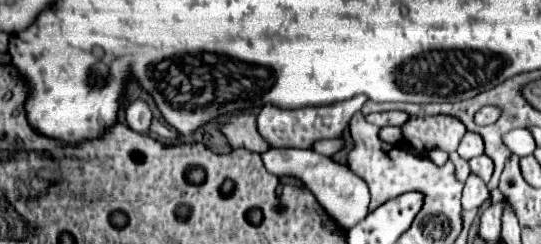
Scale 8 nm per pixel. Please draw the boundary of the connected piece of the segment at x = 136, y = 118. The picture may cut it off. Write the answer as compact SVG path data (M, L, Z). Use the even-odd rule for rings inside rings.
M137 100L127 108L127 126L137 134L147 134L151 126L151 110L145 102Z

